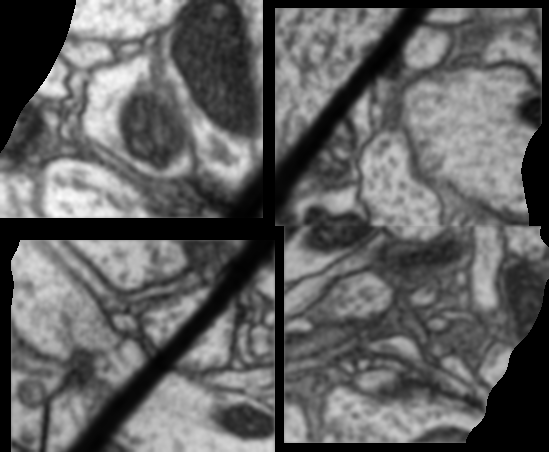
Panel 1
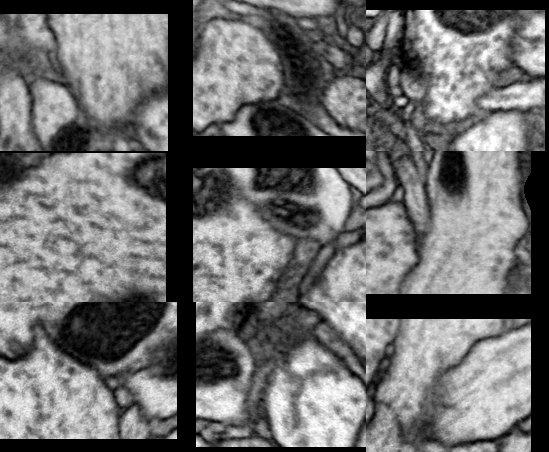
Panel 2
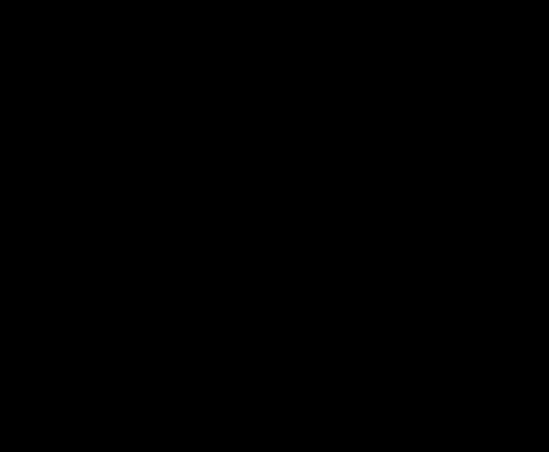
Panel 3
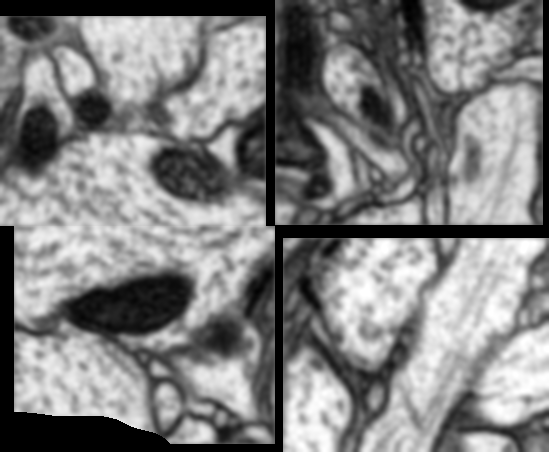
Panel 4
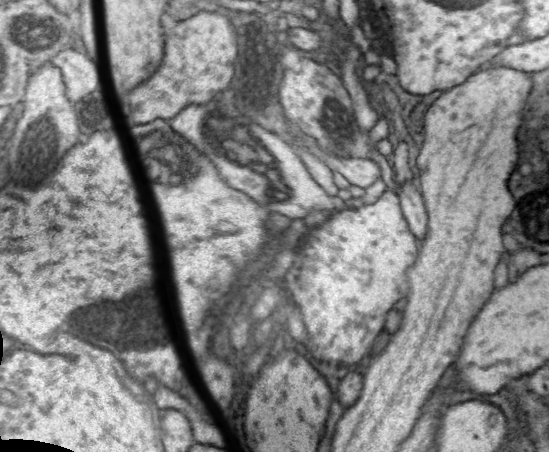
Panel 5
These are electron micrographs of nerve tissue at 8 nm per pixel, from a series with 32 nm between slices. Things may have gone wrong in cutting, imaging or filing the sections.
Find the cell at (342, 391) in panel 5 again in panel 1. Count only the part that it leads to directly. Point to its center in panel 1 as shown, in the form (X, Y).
(126, 324)

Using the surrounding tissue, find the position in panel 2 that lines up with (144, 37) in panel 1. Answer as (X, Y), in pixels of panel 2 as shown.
(110, 388)

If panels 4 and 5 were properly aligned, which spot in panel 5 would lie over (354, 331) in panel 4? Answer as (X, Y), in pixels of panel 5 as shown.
(338, 324)

